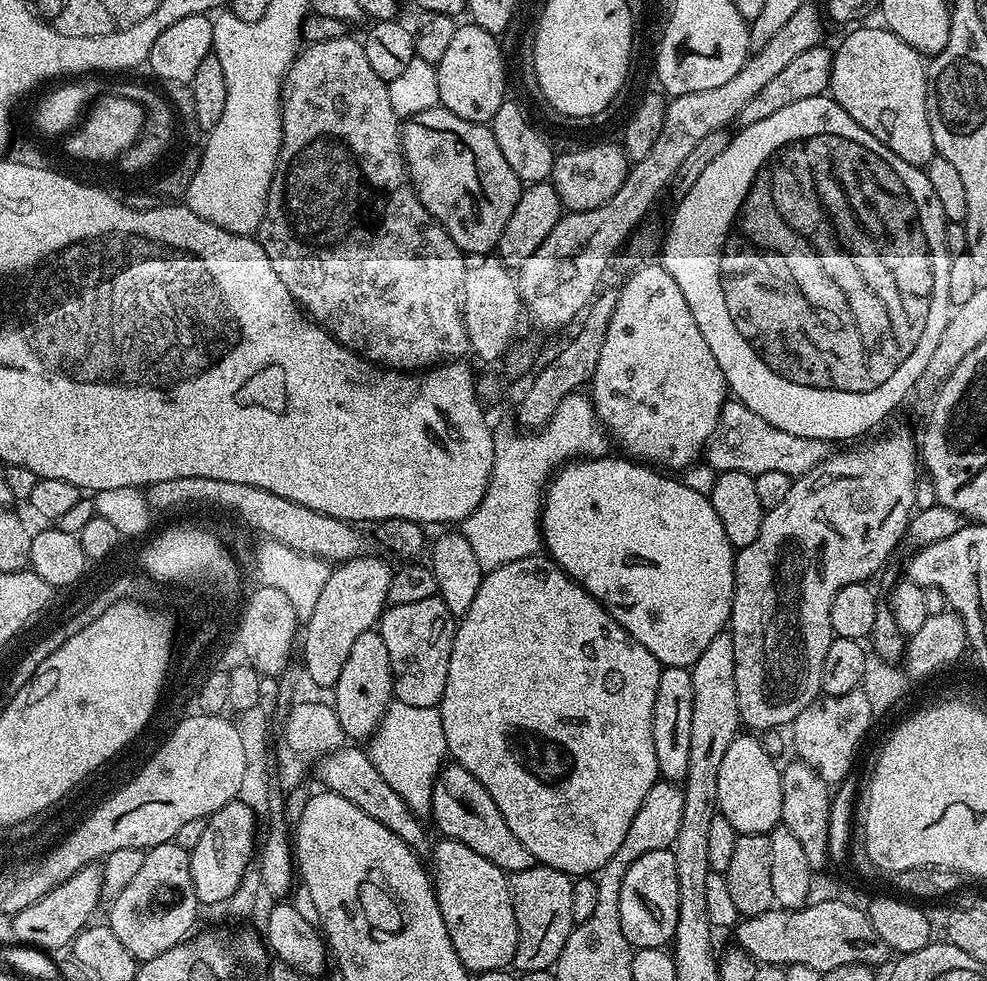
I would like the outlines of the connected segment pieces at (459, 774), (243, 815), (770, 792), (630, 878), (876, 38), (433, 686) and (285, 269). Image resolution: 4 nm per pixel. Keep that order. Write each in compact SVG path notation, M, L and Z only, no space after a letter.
M452 762L441 768L440 776L434 782L430 820L436 823L441 837L462 842L462 846L470 846L470 850L474 850L474 854L482 854L482 858L486 858L486 862L494 862L494 866L498 866L505 874L530 870L533 866L534 861L530 850L526 850L526 846L522 846L522 842L518 842L514 830L510 830L510 826L506 826L506 818L502 818L498 806L494 806L494 798L490 798L490 794L486 794L486 786L482 786L482 782L478 782L478 778L474 778L474 774L470 774L470 770L466 770L458 763Z
M238 798L222 806L222 810L218 810L213 816L207 817L208 825L206 830L202 830L198 846L190 849L190 874L194 878L196 898L201 905L223 905L228 902L238 890L243 876L253 867L258 852L256 819L257 813Z
M737 735L734 742L730 742L730 747L722 758L722 767L718 770L718 798L716 807L719 815L734 826L737 834L768 834L772 829L781 823L782 814L782 782L780 781L780 768L777 761L772 760L760 745L759 739L755 735Z
M659 848L650 854L642 854L642 858L626 870L626 878L622 878L620 887L620 913L622 934L626 934L633 949L664 948L676 935L679 906L678 870L671 850Z
M883 26L877 28L856 28L853 27L848 37L840 44L840 49L835 49L832 57L832 73L828 83L832 99L858 122L878 142L882 142L898 158L917 166L927 166L933 156L936 155L934 138L930 134L930 122L926 118L926 67L925 61L919 52L916 52L902 38L898 38L893 32Z
M439 595L423 602L406 602L385 607L378 631L390 654L392 695L406 706L435 708L446 690L446 670L450 670L450 650L456 637L457 617L446 610Z
M355 35L330 38L326 42L308 44L288 65L282 77L280 98L280 125L284 137L280 143L280 154L276 158L276 172L270 182L268 201L264 207L264 217L260 223L258 239L262 250L266 250L266 258L270 258L270 266L274 266L278 278L282 278L286 290L295 298L296 303L315 323L334 337L344 348L348 348L363 360L385 370L427 370L445 362L463 357L470 345L464 315L460 313L460 302L464 291L465 253L446 234L446 230L422 206L412 189L407 171L402 163L400 151L401 117L394 114L394 106L390 106L390 94L385 80L374 74L370 61L366 58L366 50Z

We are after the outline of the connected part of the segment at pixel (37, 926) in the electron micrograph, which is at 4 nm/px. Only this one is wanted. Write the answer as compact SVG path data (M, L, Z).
M95 863L87 864L82 870L66 878L66 882L54 886L50 894L46 894L38 902L26 906L11 917L12 940L21 945L32 945L34 948L43 950L67 949L72 939L88 927L93 919L92 914L100 904L100 896L102 897L103 892L103 871Z

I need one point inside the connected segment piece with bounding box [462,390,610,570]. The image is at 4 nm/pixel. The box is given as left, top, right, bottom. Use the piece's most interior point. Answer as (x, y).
(506, 526)

